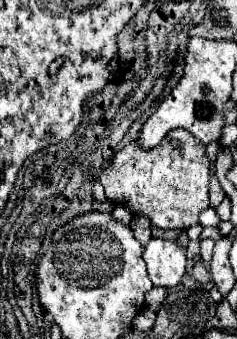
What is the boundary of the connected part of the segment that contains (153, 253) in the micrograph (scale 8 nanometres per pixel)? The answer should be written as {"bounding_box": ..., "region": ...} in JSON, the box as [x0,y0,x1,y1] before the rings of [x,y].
{"bounding_box":[144,239,186,287],"region":[[[150,239],[144,247],[144,261],[154,285],[176,287],[186,273],[186,251],[174,241]]]}

